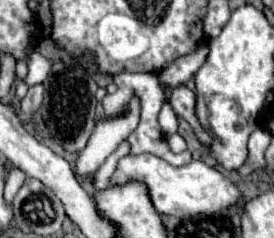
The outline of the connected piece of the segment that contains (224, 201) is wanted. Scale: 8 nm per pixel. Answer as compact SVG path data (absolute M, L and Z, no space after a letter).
M152 153L126 155L120 159L118 169L112 175L112 185L128 181L144 181L150 189L154 207L162 215L196 217L200 213L218 213L238 203L244 203L244 193L228 177L224 177L218 169L206 165L204 161L192 161L184 167L172 167L170 163Z

